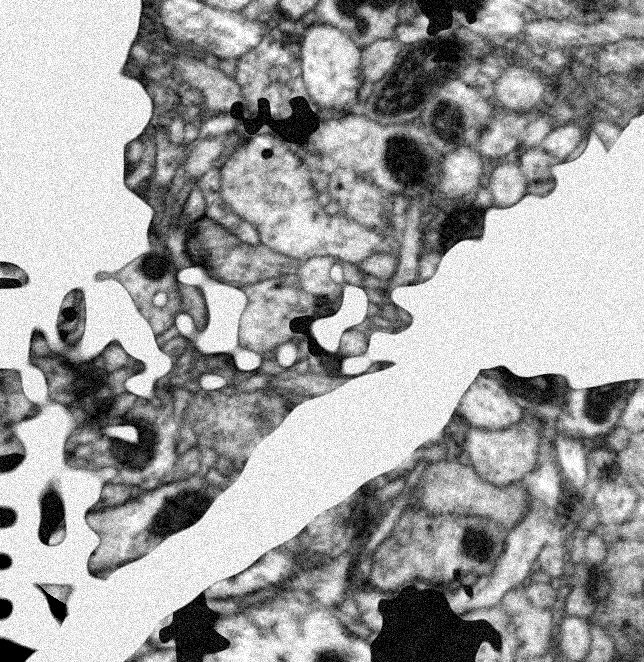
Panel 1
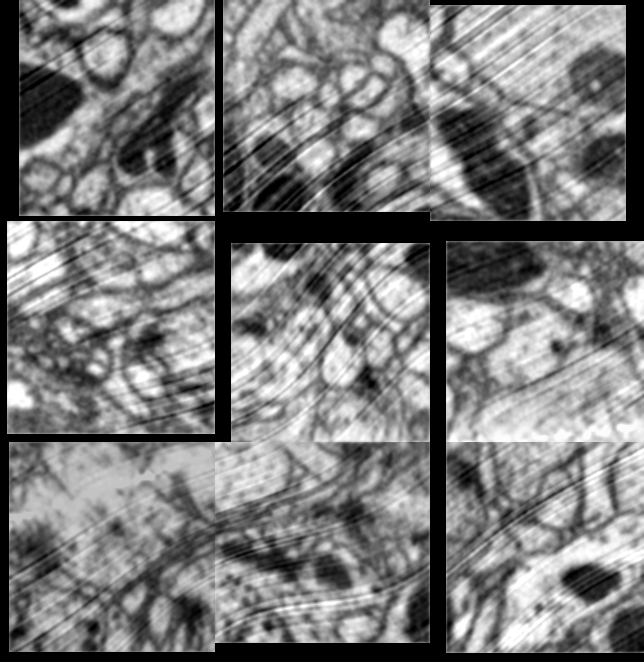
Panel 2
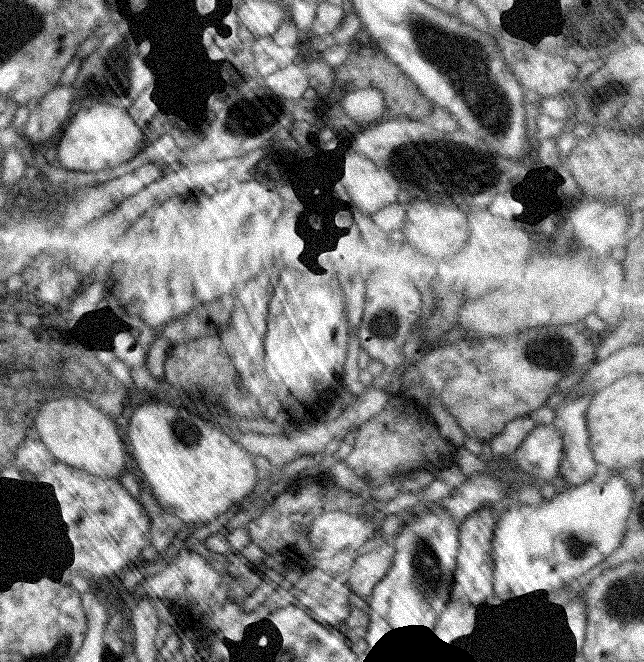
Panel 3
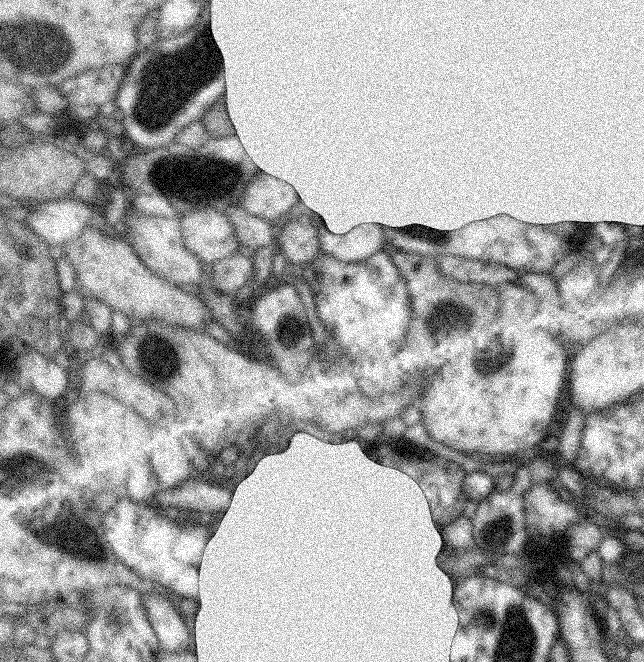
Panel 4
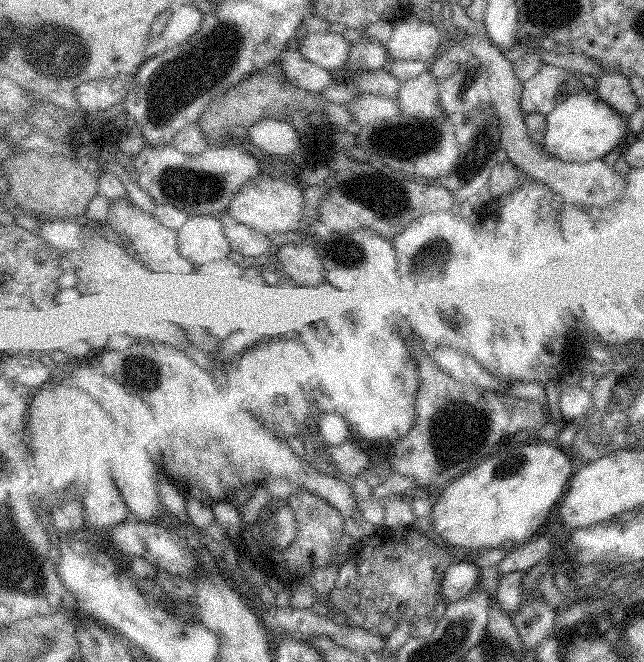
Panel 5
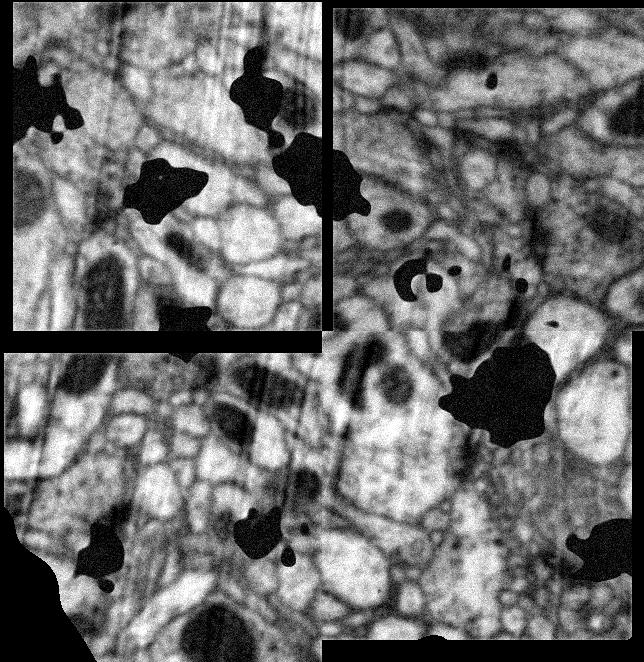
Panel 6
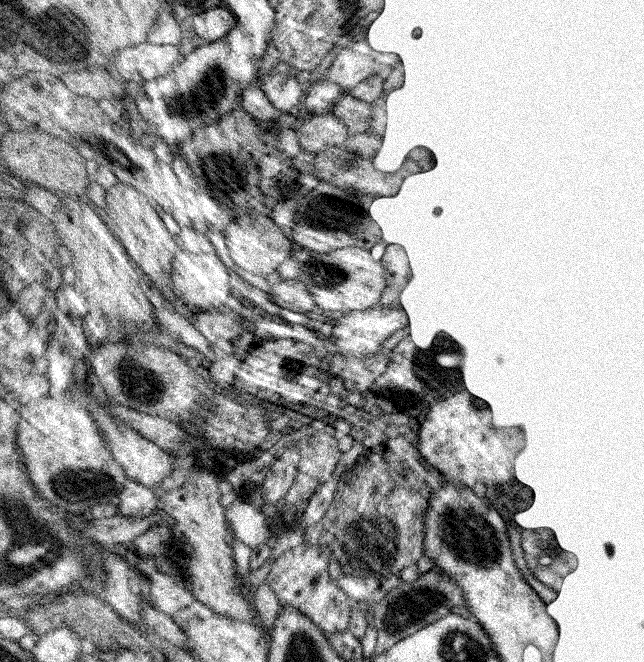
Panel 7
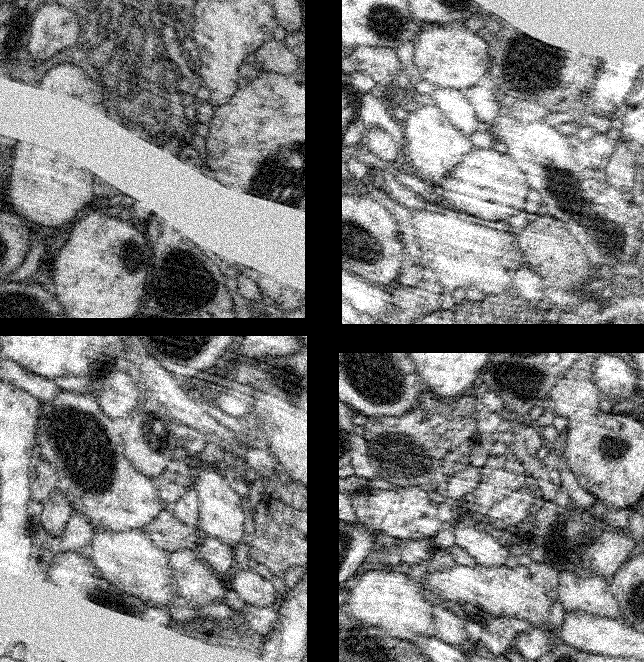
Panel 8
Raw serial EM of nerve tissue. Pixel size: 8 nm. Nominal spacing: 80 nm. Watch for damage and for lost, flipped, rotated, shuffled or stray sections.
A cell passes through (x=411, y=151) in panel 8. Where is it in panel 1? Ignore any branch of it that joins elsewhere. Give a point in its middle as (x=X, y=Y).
(x=489, y=404)

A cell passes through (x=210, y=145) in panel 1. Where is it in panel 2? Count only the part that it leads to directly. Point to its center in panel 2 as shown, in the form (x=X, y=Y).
(x=148, y=383)

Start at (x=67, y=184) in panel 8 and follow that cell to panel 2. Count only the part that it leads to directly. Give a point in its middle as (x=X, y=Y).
(x=93, y=467)

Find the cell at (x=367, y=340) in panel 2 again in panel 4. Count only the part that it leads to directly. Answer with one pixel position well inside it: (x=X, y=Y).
(x=297, y=241)

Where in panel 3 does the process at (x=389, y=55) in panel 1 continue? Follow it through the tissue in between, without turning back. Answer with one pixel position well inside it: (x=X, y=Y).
(x=145, y=108)

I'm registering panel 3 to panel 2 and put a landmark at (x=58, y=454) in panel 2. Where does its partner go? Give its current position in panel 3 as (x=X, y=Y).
(x=50, y=422)

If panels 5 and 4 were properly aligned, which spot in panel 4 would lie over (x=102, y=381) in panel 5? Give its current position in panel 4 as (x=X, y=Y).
(x=122, y=376)

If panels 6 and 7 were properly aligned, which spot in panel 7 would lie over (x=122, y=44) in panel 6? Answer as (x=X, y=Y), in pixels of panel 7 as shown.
(x=17, y=212)

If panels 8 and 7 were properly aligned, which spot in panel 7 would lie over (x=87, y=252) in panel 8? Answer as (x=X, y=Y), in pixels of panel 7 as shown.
(x=499, y=439)

